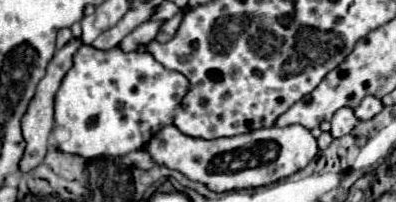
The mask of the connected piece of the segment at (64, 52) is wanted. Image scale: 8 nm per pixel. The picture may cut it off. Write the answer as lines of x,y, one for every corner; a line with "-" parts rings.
72,38
62,50
58,50
54,54
54,58
48,64
46,76
38,82
36,94
34,94
34,98
32,98
26,114
22,116
22,136
26,140
26,148
24,148
24,154
20,158
20,164
18,164
20,172
30,172
36,166
40,166
42,160
44,160
44,156
46,156
46,152
48,152
48,134
50,134
52,124
54,124
54,120
52,120
52,100
54,100
54,94
56,94
56,88
60,88
60,80
64,78
64,72
68,72
68,68
72,66
72,56
74,56
76,48
80,48
80,44
82,44
80,40

